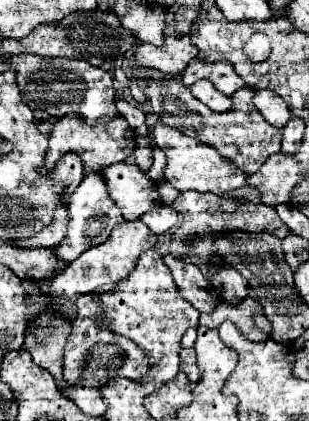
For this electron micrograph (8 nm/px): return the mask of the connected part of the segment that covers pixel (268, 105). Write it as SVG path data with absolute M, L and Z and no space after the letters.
M256 89L254 105L262 113L262 117L274 127L284 127L292 117L292 111L284 103L284 99L280 99L280 95L276 95L272 89Z

